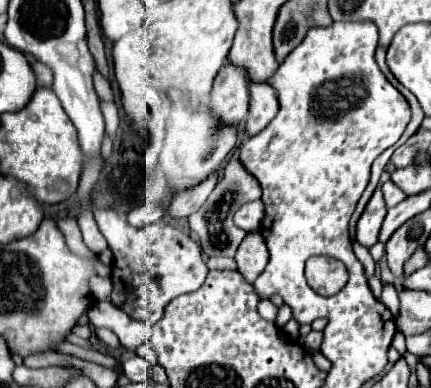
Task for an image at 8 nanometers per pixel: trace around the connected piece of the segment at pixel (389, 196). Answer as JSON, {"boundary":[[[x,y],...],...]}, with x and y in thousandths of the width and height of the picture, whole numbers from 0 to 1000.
{"boundary":[[[905,461],[896,472],[886,472],[886,492],[891,492],[891,518],[896,518],[896,534],[914,534],[923,528],[933,513],[942,513],[942,497],[919,482]]]}

